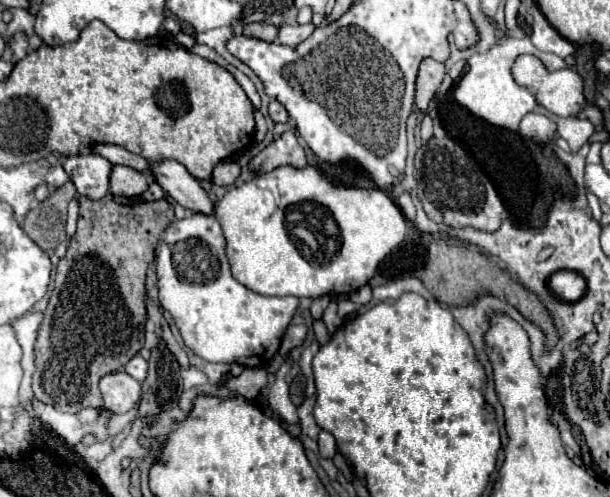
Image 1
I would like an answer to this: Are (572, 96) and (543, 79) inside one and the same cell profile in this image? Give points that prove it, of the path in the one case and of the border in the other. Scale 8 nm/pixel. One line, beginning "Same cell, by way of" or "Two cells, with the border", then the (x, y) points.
Same cell, by way of (561, 79)

